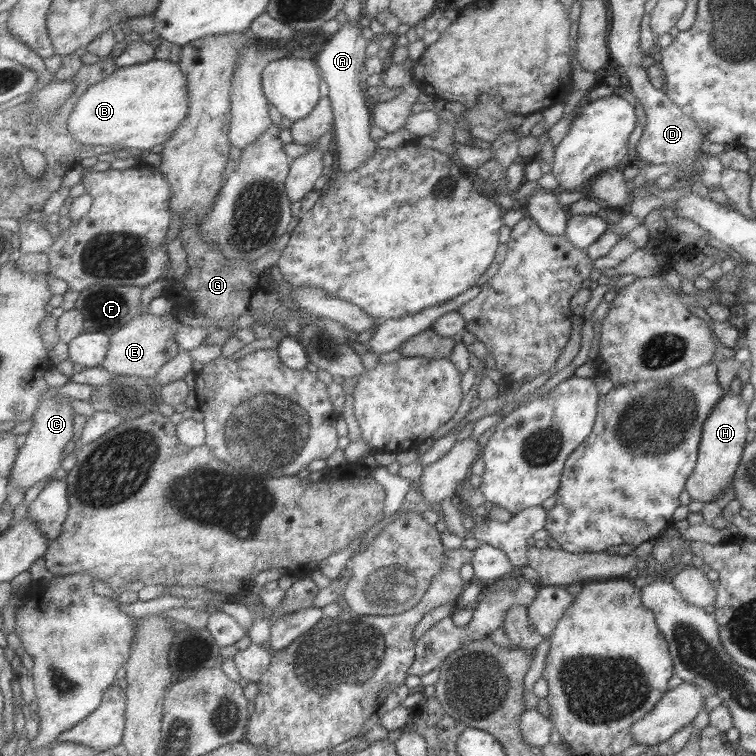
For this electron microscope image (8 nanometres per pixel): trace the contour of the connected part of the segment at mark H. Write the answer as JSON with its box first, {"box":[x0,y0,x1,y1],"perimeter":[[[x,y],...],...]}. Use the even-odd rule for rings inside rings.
{"box":[685,392,749,503],"perimeter":[[[725,392],[708,414],[703,427],[699,454],[694,473],[688,478],[685,490],[690,493],[691,501],[711,503],[716,501],[732,483],[740,464],[744,447],[748,443],[747,412],[749,404],[741,394]]]}

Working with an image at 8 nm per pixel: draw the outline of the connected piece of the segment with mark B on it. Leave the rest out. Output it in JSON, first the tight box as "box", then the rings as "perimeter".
{"box":[70,59,190,152],"perimeter":[[[154,59],[144,64],[120,67],[112,76],[92,86],[77,103],[74,115],[70,119],[70,130],[76,140],[98,146],[100,149],[113,146],[120,148],[139,148],[145,152],[166,144],[182,123],[190,118],[190,78],[184,72],[180,62],[169,59]]]}

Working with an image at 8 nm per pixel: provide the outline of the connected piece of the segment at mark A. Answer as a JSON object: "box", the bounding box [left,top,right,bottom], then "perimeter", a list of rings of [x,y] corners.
{"box":[317,22,378,173],"perimeter":[[[359,22],[344,24],[337,34],[329,37],[325,49],[317,56],[324,78],[330,85],[330,98],[336,113],[335,130],[333,137],[336,139],[336,165],[337,173],[348,173],[362,167],[378,154],[378,141],[372,136],[372,108],[366,97],[371,92],[362,81],[364,66],[367,66],[368,49],[371,40],[364,38]]]}

